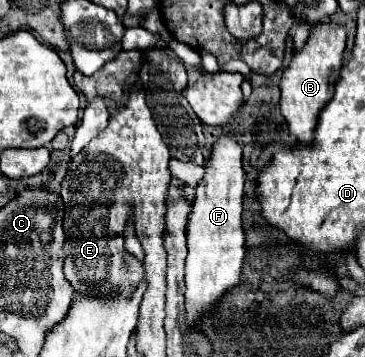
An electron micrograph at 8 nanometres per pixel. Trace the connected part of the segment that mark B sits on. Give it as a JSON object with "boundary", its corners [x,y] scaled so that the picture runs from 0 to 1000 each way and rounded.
{"boundary":[[[879,67],[847,101],[836,134],[814,146],[770,224],[770,319],[792,347],[792,370],[825,409],[852,409],[858,370],[874,336],[874,308],[896,297],[918,258],[918,224],[940,190],[945,84],[918,67]]]}

